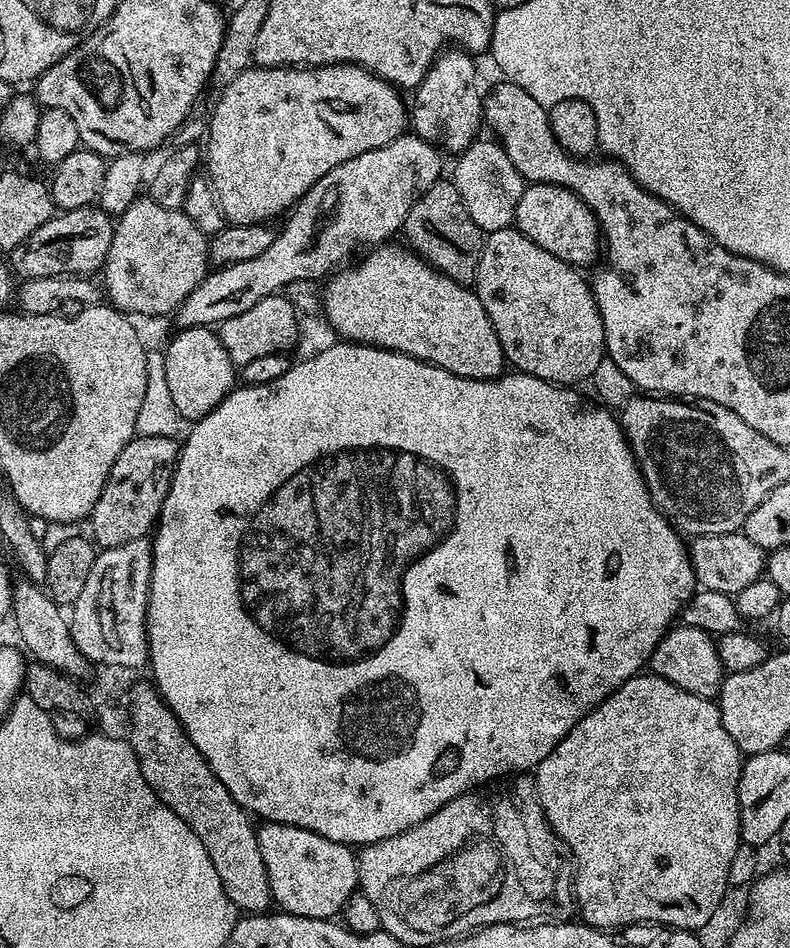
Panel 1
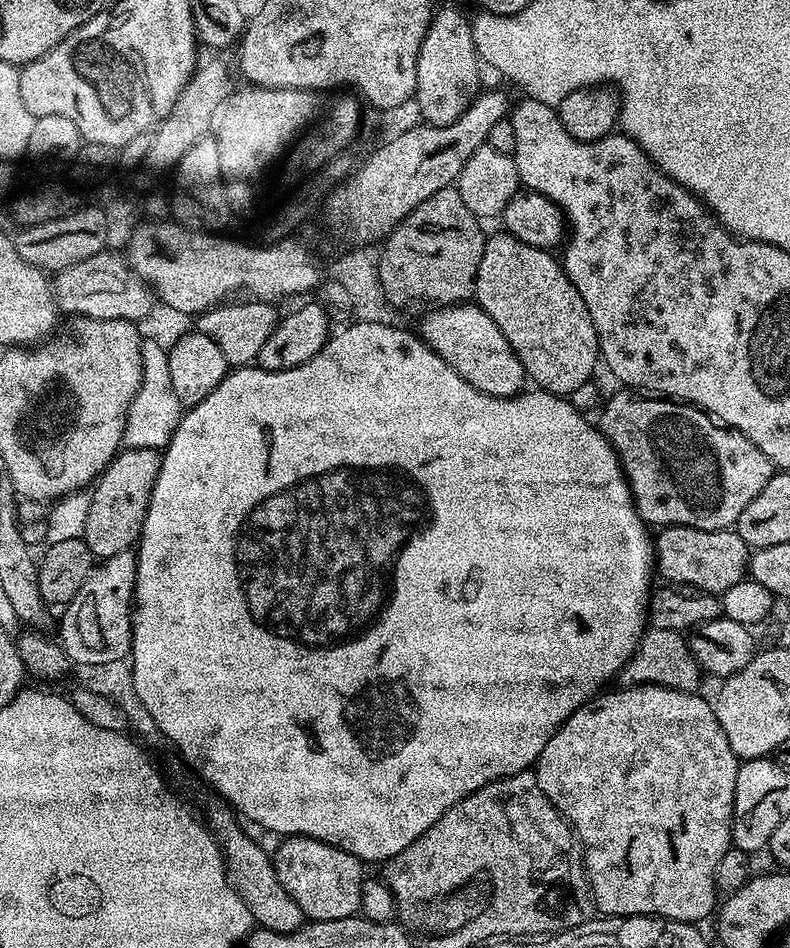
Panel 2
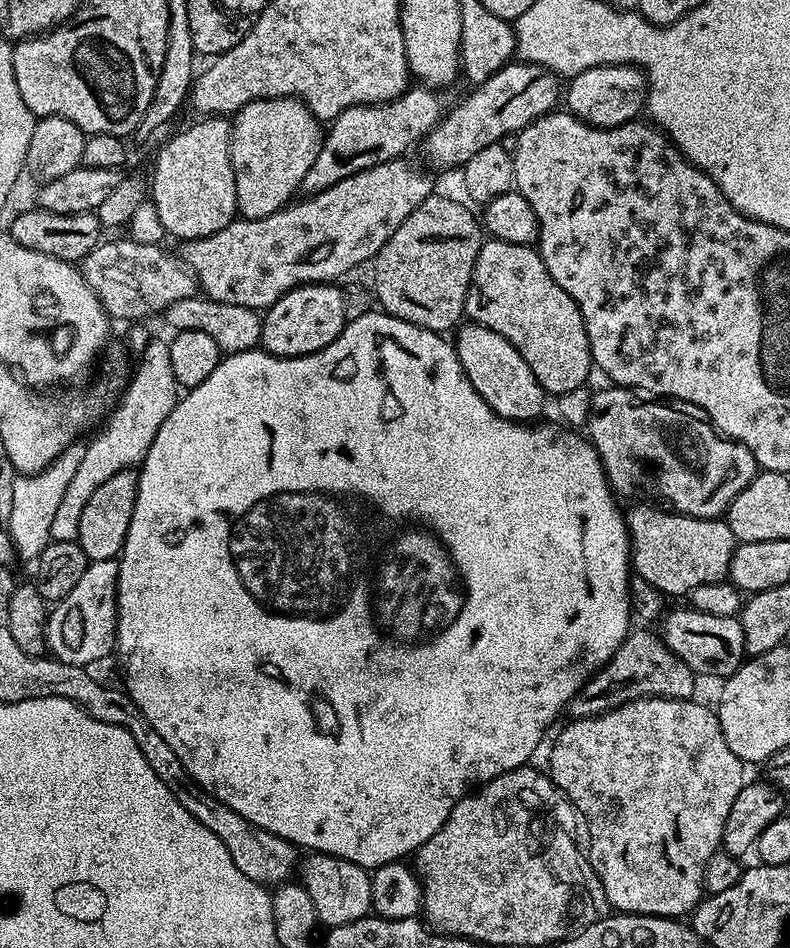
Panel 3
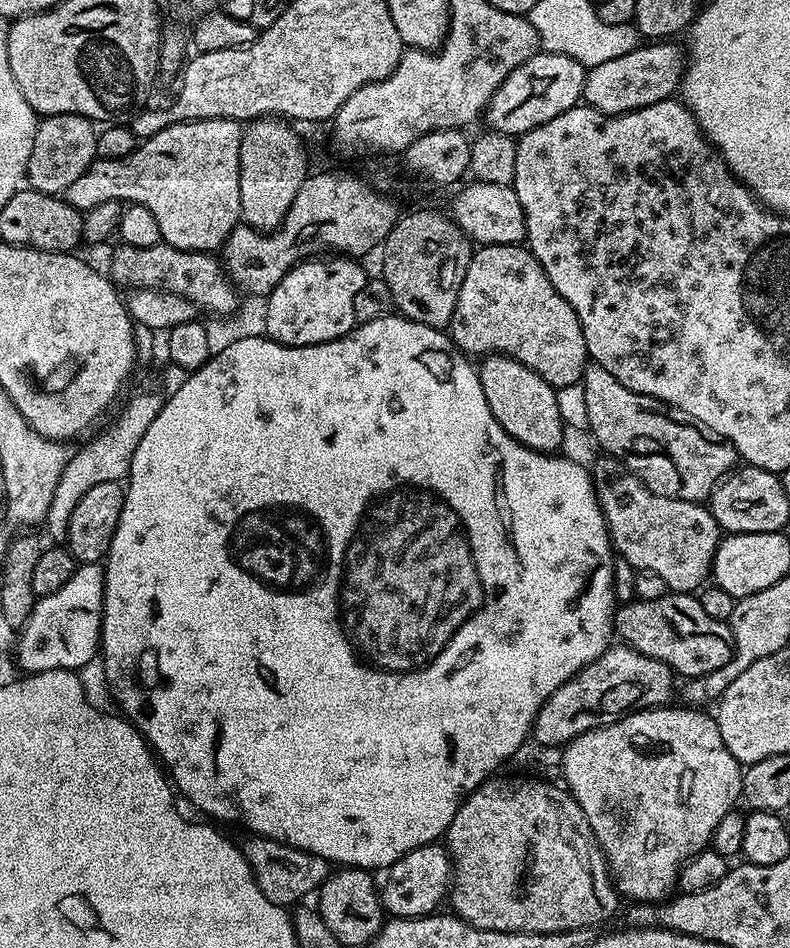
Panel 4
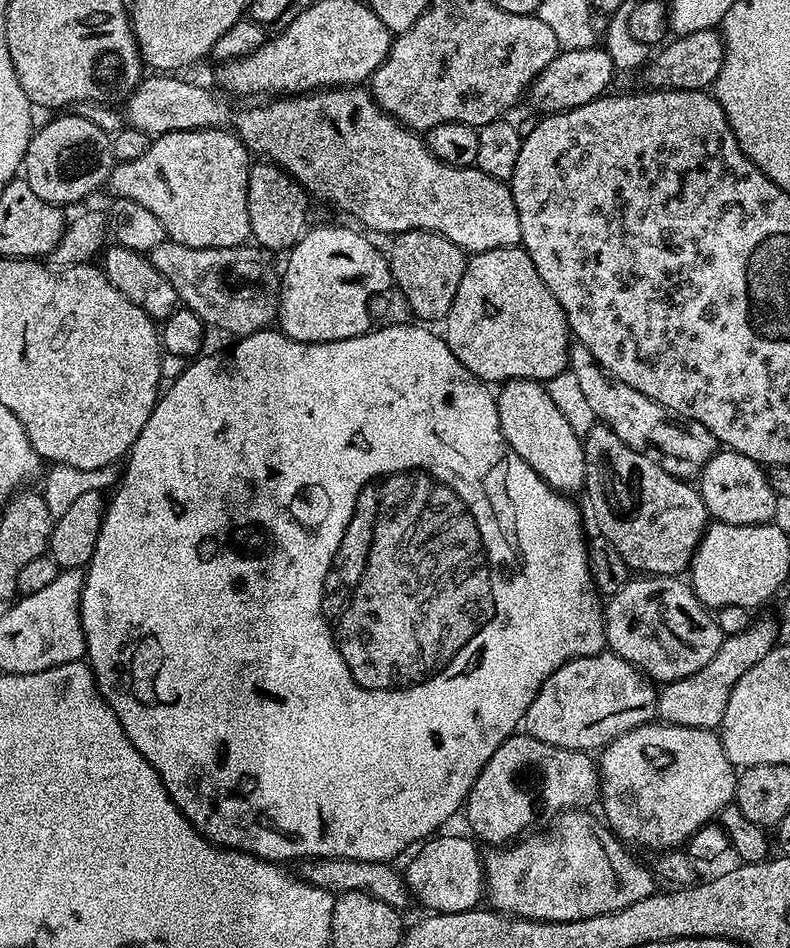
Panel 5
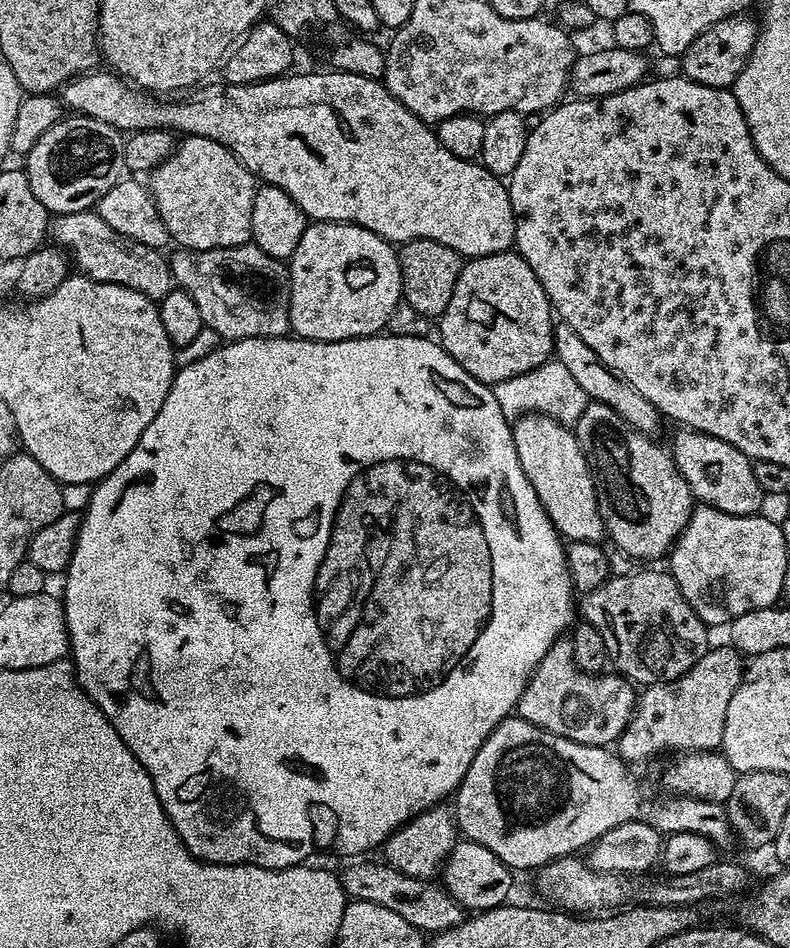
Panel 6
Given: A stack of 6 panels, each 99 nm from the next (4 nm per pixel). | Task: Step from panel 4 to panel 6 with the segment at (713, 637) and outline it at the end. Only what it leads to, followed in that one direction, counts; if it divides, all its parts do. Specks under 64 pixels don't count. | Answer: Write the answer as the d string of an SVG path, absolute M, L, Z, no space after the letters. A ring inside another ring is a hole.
M671 571L636 572L632 577L613 575L601 588L587 593L579 601L578 612L583 623L596 628L596 636L605 642L609 661L615 666L619 675L632 681L636 686L664 684L667 680L676 680L686 674L708 653L709 625L701 622L698 614L682 598L682 590L678 590L678 582L674 582Z

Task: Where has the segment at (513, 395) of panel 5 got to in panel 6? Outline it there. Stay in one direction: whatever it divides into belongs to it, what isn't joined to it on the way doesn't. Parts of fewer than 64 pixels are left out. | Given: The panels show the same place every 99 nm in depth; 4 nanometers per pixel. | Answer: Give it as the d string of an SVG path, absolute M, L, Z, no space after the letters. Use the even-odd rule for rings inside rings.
M538 412L521 415L512 424L514 450L518 450L518 462L522 466L522 474L530 478L530 486L534 486L534 494L538 494L538 502L546 510L552 525L565 541L581 540L595 544L605 539L604 519L600 517L600 507L596 497L596 487L590 466L582 454L582 446L576 441L575 431L569 425L559 424L549 416L541 416Z

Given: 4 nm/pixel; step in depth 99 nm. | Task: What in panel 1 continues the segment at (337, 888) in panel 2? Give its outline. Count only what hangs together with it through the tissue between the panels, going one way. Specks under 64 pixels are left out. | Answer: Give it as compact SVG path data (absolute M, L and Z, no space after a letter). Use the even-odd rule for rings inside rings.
M267 822L259 825L256 837L262 862L266 862L272 899L283 911L319 920L330 920L343 913L358 888L356 852L349 845L330 842L330 838L314 834L314 830Z

